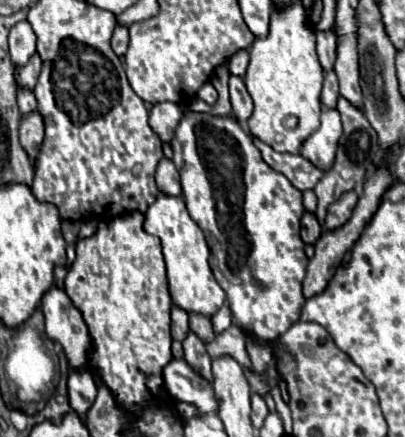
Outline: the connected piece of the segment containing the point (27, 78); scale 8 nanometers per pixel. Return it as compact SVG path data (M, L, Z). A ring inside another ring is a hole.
M36 54L36 56L30 58L30 62L24 68L20 68L20 72L18 72L20 86L28 86L28 90L32 90L34 84L36 84L36 78L40 76L40 68L42 68L42 60Z

